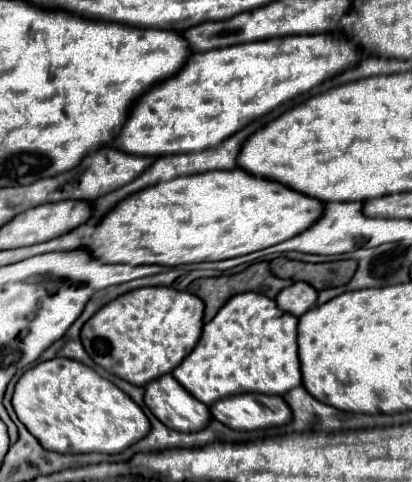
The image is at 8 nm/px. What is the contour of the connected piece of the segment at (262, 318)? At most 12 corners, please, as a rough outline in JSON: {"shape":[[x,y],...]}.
{"shape":[[243,292],[173,370],[203,404],[301,386],[297,318]]}

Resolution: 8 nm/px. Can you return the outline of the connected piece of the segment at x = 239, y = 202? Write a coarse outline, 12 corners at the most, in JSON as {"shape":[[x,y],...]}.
{"shape":[[241,168],[161,182],[87,240],[107,264],[227,260],[321,200]]}

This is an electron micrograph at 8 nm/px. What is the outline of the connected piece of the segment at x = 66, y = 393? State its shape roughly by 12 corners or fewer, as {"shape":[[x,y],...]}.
{"shape":[[53,358],[13,408],[59,454],[119,454],[151,430],[93,368]]}

